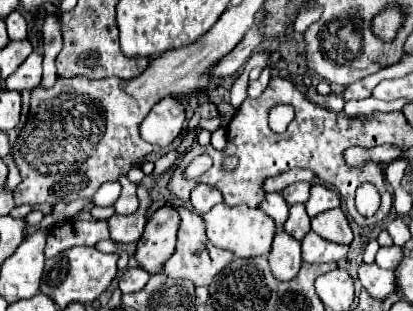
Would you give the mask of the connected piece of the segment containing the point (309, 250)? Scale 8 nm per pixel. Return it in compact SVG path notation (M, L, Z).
M309 231L307 237L301 241L303 245L303 261L307 263L329 263L329 261L339 261L347 255L349 247L331 243L323 237L319 237L315 231Z

